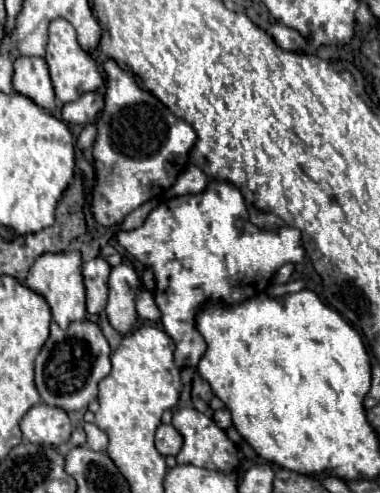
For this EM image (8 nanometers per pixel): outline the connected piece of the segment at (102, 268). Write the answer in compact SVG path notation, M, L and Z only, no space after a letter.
M102 257L90 259L82 265L82 277L86 287L86 309L90 315L96 315L106 307L108 273L110 273L110 265Z

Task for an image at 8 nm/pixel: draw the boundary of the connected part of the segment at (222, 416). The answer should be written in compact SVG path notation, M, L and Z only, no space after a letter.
M216 409L214 411L214 423L220 427L220 429L228 429L232 425L232 417L230 417L230 411L228 409Z

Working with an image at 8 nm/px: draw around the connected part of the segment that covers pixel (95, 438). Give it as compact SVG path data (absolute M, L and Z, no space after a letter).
M86 423L84 425L84 431L86 431L86 437L88 437L86 445L90 449L94 449L94 451L106 451L106 447L108 447L106 433L102 433L94 423Z

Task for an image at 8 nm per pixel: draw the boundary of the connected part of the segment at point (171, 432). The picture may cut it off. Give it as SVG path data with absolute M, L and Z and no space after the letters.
M160 425L156 429L156 449L162 455L176 455L182 449L182 435L172 425Z

